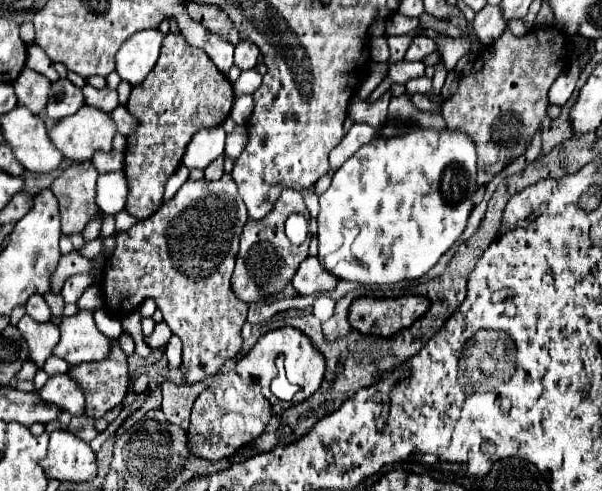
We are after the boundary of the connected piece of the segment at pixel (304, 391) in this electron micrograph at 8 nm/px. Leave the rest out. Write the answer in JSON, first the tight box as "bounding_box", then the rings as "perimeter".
{"bounding_box":[235,327,325,405],"perimeter":[[[281,327],[281,329],[275,329],[275,331],[265,333],[265,335],[253,345],[253,349],[237,361],[235,373],[239,373],[241,377],[249,375],[249,377],[259,379],[259,385],[263,387],[263,395],[267,397],[267,401],[271,401],[271,405],[275,405],[275,395],[269,391],[269,385],[271,385],[271,379],[277,377],[275,359],[277,359],[279,355],[285,357],[285,369],[287,369],[287,379],[289,379],[289,383],[295,383],[295,385],[301,387],[299,395],[297,395],[291,403],[299,403],[299,401],[311,397],[311,393],[315,393],[315,389],[319,389],[319,385],[321,385],[321,381],[323,381],[325,361],[323,361],[321,353],[315,351],[315,347],[313,347],[313,343],[309,341],[309,337],[305,337],[305,335],[303,335],[299,329],[295,329],[295,327]]]}

